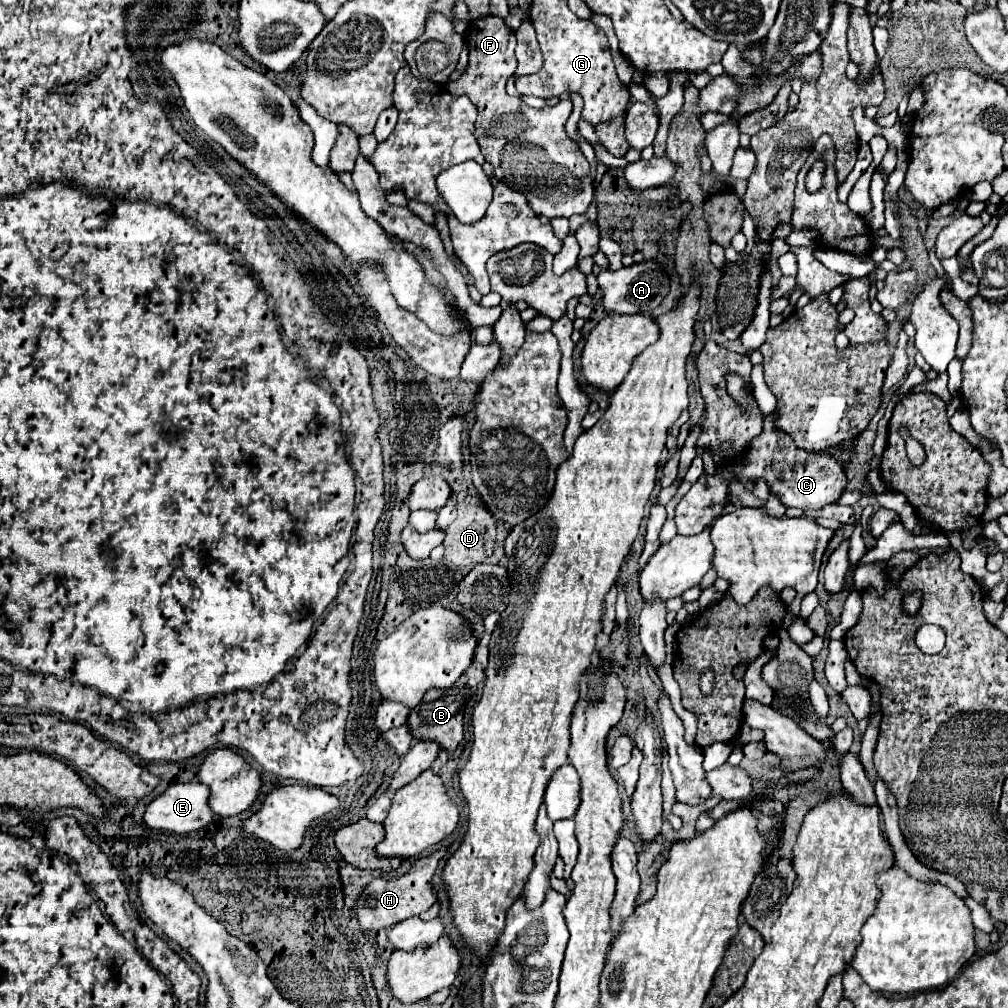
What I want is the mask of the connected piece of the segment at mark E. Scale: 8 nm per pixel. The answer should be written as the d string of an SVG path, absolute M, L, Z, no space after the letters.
M201 782L171 784L165 792L161 792L145 806L145 814L143 814L143 822L149 828L161 830L161 832L173 832L173 834L195 832L219 818L221 816L215 816L215 812L211 812L211 808L207 806L207 786L203 786Z

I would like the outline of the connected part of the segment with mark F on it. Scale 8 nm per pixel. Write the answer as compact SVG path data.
M483 16L477 20L471 20L465 34L463 34L467 48L469 48L469 66L461 74L459 80L447 82L445 88L451 94L465 94L471 98L471 102L477 106L479 116L477 116L477 140L483 150L485 160L493 166L493 174L497 180L505 182L509 188L521 192L529 206L535 210L539 216L547 218L569 218L573 214L583 214L591 206L593 200L593 180L589 176L589 162L579 150L579 146L565 134L565 120L571 114L571 102L563 100L551 108L531 108L527 104L521 104L521 100L509 96L505 92L507 78L511 72L517 68L517 58L515 58L515 32L505 24L503 18L499 16Z

